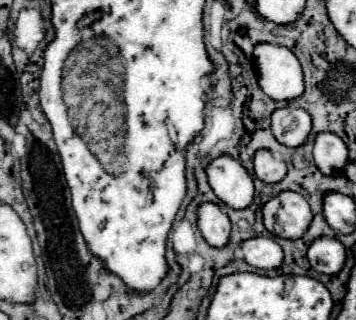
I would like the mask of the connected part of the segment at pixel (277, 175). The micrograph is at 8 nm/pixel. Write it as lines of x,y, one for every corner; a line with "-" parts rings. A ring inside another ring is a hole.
260,149
254,157
254,169
256,169
256,177
264,183
278,183
286,177
286,163
278,161
272,157
270,151

